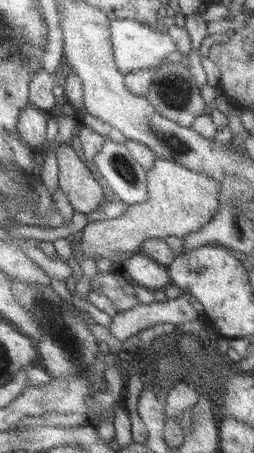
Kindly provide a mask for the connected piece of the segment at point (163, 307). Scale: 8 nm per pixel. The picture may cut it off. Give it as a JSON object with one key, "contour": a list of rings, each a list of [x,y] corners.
{"contour":[[[186,293],[164,303],[153,302],[150,305],[140,304],[129,311],[118,311],[112,317],[110,332],[121,342],[127,343],[129,338],[140,331],[151,328],[157,324],[170,323],[178,328],[182,323],[195,321],[199,313],[185,297]]]}

